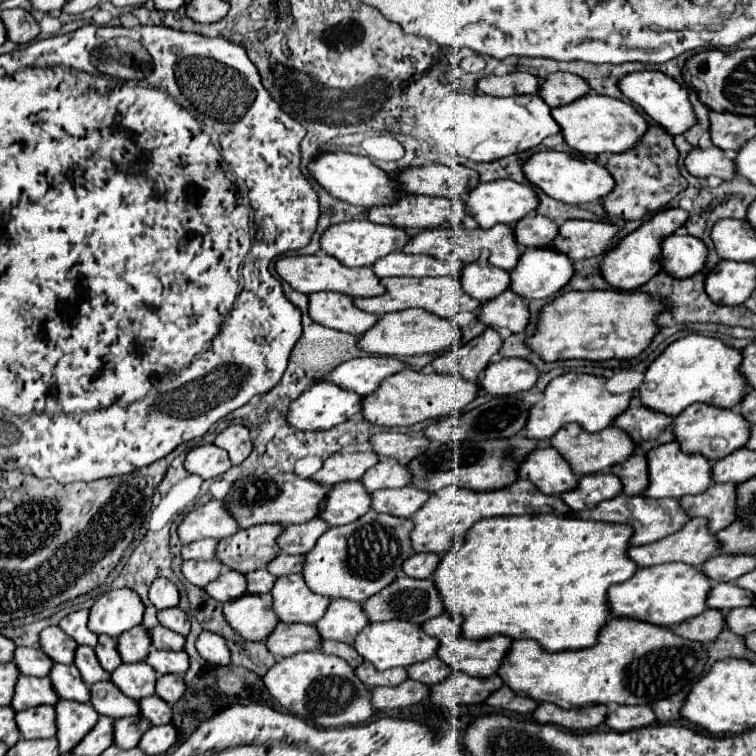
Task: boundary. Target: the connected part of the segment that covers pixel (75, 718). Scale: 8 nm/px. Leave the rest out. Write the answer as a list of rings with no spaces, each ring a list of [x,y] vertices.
[[[58,701],[56,703],[56,739],[60,743],[62,753],[70,753],[86,733],[96,725],[98,713],[84,703],[78,701]]]

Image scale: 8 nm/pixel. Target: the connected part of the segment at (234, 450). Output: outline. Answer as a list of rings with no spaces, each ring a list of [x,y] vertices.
[[[230,425],[216,437],[214,445],[228,451],[232,465],[240,465],[252,451],[250,431],[244,425]]]

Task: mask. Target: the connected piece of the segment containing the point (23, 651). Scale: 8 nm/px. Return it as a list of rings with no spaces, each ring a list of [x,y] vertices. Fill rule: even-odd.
[[[18,647],[14,651],[14,663],[20,675],[34,675],[34,677],[46,677],[52,667],[52,659],[44,655],[42,649],[34,647]]]

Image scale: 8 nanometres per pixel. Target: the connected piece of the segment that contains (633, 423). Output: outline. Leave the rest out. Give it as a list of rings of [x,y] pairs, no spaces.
[[[628,407],[628,411],[618,415],[618,419],[612,425],[628,433],[636,447],[646,453],[658,445],[674,441],[670,423],[672,419],[664,413],[650,411],[646,407]]]

